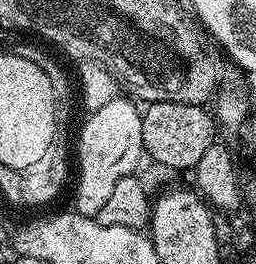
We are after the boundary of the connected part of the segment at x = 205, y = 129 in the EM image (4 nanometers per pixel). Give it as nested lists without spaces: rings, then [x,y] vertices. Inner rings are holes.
[[[155,101],[144,106],[143,123],[144,156],[165,169],[193,171],[199,159],[206,154],[213,142],[218,140],[219,126],[214,114],[203,105]],[[209,112],[209,113],[208,113]]]

